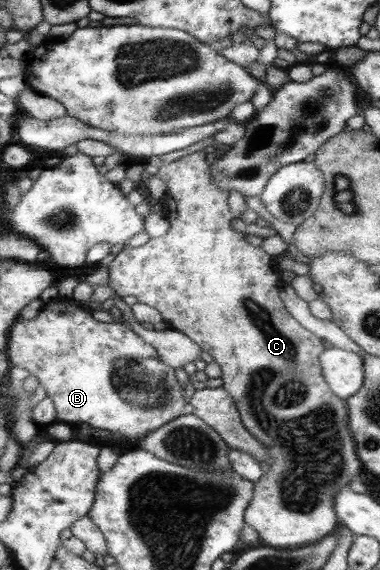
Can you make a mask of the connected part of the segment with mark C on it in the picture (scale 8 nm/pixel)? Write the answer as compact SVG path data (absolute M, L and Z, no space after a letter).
M203 150L188 154L160 168L155 168L151 173L154 173L154 176L162 179L167 185L168 190L162 201L162 211L168 216L170 228L163 236L149 238L148 242L141 246L132 247L126 245L109 265L109 286L122 298L124 296L133 296L139 303L158 309L163 316L163 321L168 324L172 331L188 335L188 338L198 343L204 352L211 353L215 361L222 366L223 388L233 395L234 402L241 412L245 426L253 432L254 437L264 442L269 453L269 459L267 459L266 463L270 465L270 470L255 483L255 494L250 502L250 507L245 513L247 525L251 525L259 533L265 546L270 548L288 548L292 550L317 543L327 535L334 533L336 527L340 524L334 510L334 497L336 497L337 491L341 490L360 469L360 461L358 461L358 457L354 453L354 441L352 441L352 437L348 433L348 421L346 421L346 417L349 417L348 405L329 390L329 386L322 374L319 356L325 351L326 345L316 335L302 329L284 311L283 304L278 299L278 291L282 289L282 281L280 281L280 275L278 275L276 267L272 265L272 257L264 248L250 245L250 241L246 239L246 234L242 233L242 231L236 231L232 227L232 221L238 215L232 213L232 209L230 209L230 203L228 203L229 193L215 182L211 164L208 163L208 157L206 157Z

